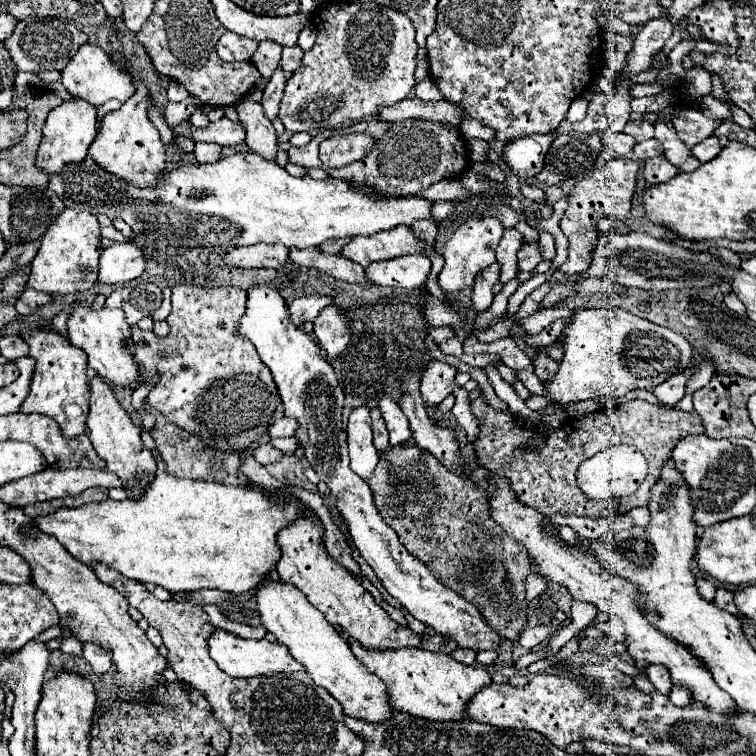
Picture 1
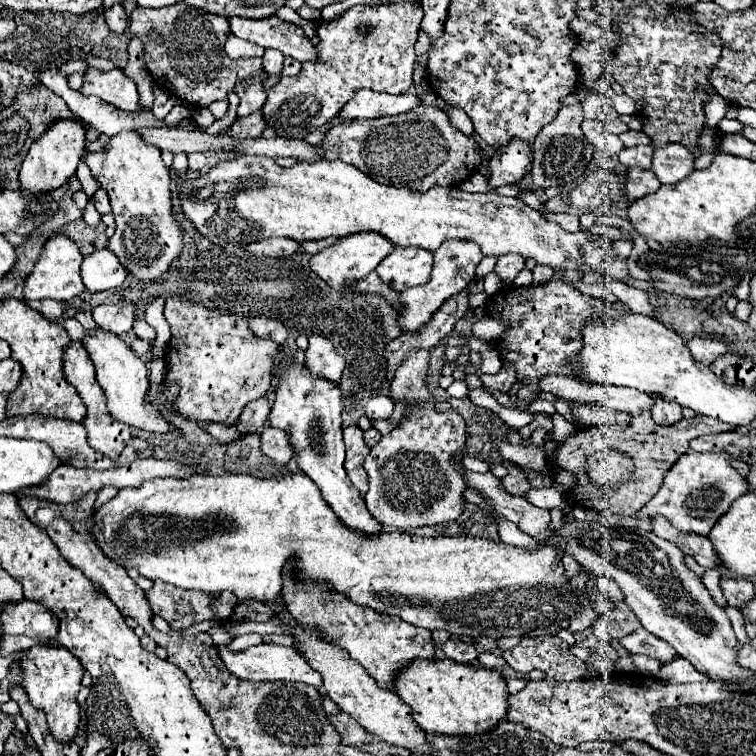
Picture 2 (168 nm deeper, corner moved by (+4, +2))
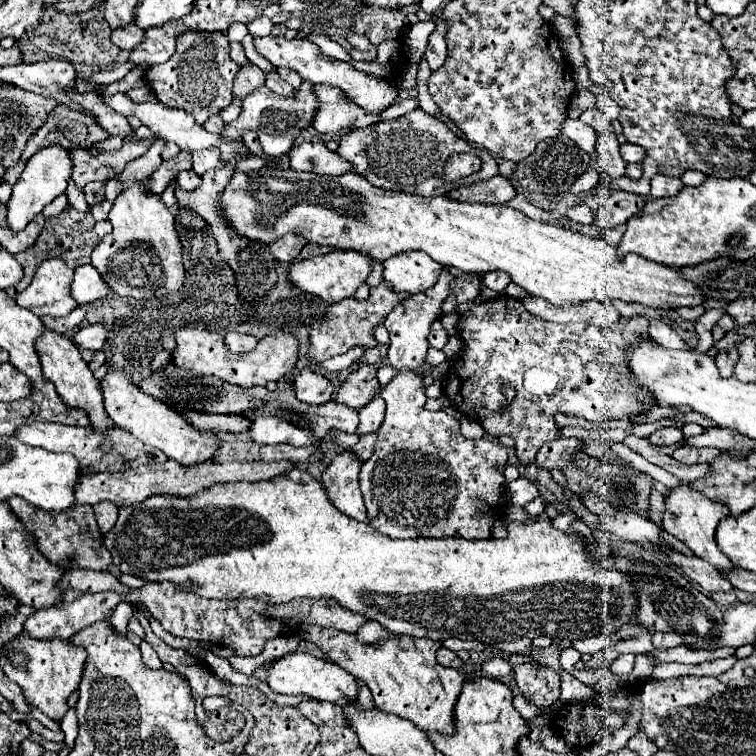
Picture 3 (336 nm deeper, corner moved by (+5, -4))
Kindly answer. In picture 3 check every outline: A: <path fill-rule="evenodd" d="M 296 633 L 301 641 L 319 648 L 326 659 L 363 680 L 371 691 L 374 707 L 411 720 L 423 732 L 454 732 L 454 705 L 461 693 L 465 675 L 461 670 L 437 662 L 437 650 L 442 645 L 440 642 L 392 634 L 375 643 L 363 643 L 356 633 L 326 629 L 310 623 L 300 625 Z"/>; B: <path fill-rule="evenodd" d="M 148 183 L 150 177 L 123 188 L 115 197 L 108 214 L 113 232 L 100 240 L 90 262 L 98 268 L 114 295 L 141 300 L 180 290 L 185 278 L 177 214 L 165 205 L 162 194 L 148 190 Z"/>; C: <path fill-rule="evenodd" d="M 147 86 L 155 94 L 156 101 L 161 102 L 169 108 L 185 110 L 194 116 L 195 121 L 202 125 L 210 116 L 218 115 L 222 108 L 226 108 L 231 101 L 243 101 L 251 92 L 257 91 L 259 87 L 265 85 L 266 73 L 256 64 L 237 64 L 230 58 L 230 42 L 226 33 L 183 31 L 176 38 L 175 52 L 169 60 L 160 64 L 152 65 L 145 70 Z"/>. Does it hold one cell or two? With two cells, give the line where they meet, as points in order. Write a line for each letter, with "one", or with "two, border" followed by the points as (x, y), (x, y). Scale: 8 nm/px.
A: one
B: one
C: two, border (242, 65), (233, 78), (231, 96), (234, 99)

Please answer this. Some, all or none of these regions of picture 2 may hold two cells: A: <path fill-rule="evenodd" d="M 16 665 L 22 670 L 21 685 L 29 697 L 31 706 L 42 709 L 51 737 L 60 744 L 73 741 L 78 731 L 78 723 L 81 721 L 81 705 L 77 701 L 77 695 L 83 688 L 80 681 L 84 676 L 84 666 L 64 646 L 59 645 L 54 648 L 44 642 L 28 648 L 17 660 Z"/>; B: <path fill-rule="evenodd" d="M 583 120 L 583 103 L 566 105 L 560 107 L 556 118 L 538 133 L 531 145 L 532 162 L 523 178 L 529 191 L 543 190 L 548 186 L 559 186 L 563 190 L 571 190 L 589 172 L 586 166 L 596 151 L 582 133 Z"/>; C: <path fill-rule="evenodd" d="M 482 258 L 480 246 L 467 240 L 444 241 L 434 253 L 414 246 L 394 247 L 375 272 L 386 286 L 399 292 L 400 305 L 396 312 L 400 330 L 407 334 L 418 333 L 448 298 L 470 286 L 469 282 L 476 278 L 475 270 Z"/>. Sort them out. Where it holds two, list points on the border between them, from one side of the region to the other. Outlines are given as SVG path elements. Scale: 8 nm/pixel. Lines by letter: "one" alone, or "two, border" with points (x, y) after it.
A: one
B: one
C: two, border (433, 253), (429, 279), (425, 283), (410, 286), (399, 293)

